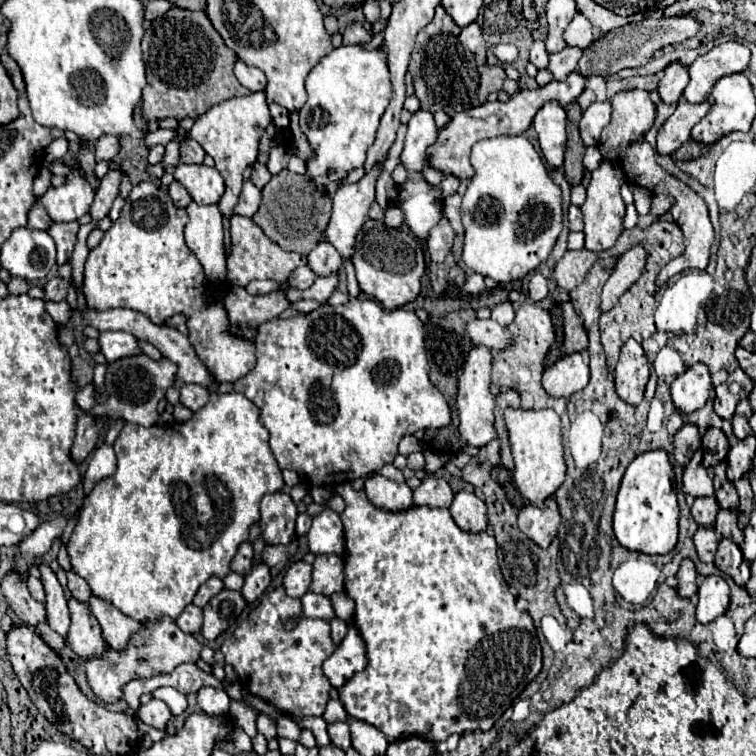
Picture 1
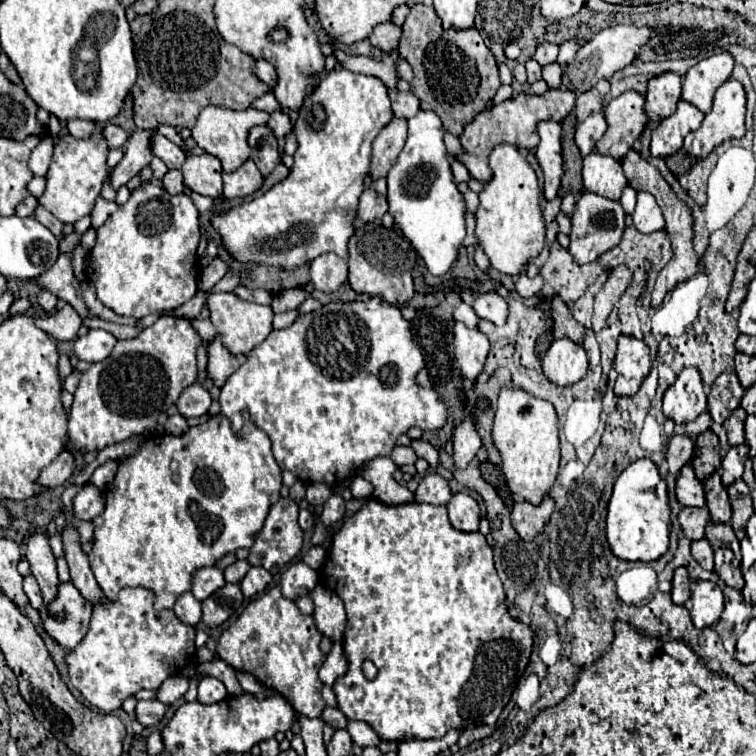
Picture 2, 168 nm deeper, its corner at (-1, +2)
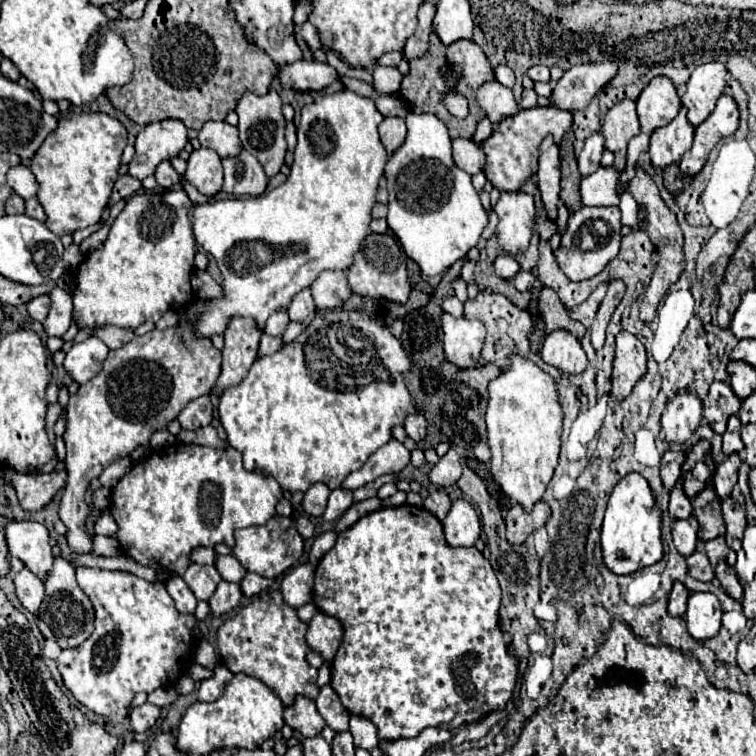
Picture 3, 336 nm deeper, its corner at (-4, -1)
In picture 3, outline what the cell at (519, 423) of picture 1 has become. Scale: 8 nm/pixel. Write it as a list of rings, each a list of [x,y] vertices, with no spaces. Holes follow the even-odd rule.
[[[510,355],[510,365],[488,383],[486,433],[490,447],[490,473],[504,495],[518,501],[526,511],[542,499],[558,463],[562,407],[556,381],[524,355]]]

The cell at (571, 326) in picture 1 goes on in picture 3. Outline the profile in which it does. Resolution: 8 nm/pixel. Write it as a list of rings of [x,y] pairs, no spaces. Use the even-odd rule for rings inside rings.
[[[544,287],[538,295],[538,309],[540,315],[546,323],[546,331],[554,331],[554,329],[570,329],[570,333],[574,333],[578,339],[584,337],[584,325],[580,321],[574,321],[568,317],[568,311],[564,307],[564,303],[560,301],[560,297],[556,295],[554,289]]]

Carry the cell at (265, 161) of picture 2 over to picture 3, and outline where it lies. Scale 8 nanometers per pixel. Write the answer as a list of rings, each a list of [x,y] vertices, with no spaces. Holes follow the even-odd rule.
[[[270,89],[266,95],[244,93],[238,99],[234,111],[238,113],[238,125],[236,127],[240,133],[242,147],[260,161],[260,165],[268,177],[278,175],[280,167],[284,163],[284,155],[286,155],[286,139],[284,139],[286,121],[282,115],[282,101],[280,101],[278,91]]]

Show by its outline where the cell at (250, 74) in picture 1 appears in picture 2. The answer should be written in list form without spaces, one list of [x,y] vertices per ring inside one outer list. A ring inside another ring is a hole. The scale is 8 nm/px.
[[[257,60],[257,62],[253,64],[253,72],[255,72],[255,76],[257,76],[261,82],[265,82],[269,88],[275,86],[277,74],[275,74],[275,68],[273,68],[267,60]]]

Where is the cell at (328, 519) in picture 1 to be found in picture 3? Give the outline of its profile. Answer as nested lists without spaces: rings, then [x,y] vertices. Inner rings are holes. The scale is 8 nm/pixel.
[[[338,487],[338,489],[334,489],[334,491],[330,493],[330,497],[328,497],[328,507],[326,507],[326,513],[324,513],[322,517],[324,517],[326,521],[336,521],[336,519],[340,519],[340,517],[350,509],[352,503],[354,503],[354,501],[352,501],[352,491]]]

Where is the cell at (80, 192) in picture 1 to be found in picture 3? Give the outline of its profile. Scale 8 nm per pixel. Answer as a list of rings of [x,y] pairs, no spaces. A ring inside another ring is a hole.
[[[80,111],[58,119],[58,127],[46,137],[30,161],[30,171],[38,181],[36,199],[44,207],[46,227],[52,233],[62,237],[100,221],[112,187],[120,177],[118,167],[126,143],[126,127],[106,113]]]

